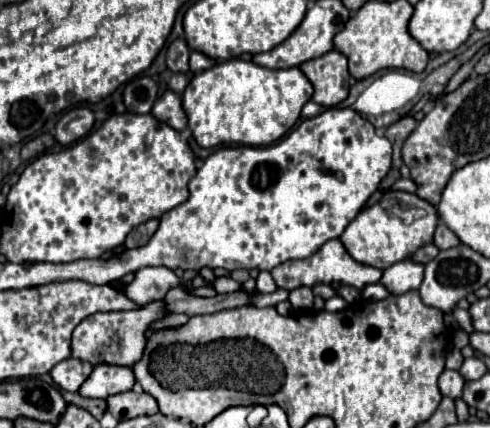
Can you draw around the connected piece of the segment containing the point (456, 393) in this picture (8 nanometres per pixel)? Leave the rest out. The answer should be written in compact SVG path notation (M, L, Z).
M445 370L439 376L439 390L441 390L443 396L449 396L449 398L457 400L463 394L463 386L465 386L465 380L455 370Z

